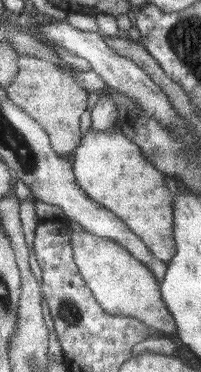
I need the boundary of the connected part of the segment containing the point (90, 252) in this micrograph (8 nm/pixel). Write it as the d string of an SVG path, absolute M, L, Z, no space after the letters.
M74 219L69 221L72 224L76 262L86 283L94 292L97 304L110 316L136 318L159 335L176 332L175 321L162 301L157 279L149 267L140 259L134 258L121 243L95 235Z

